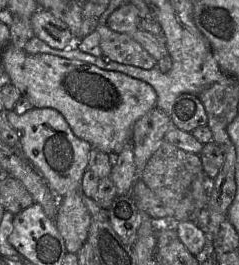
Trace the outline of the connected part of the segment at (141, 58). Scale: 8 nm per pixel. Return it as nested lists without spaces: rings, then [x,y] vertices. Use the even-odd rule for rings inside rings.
[[[99,24],[96,31],[100,37],[99,45],[102,57],[104,57],[106,60],[132,65],[142,69],[152,69],[156,67],[156,60],[128,34],[111,30],[106,24]]]

